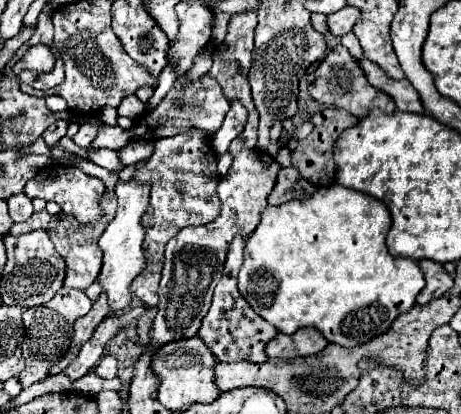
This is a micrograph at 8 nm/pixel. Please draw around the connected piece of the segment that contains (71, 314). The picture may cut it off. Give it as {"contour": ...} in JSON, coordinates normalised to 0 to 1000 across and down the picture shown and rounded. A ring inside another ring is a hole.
{"contour":[[[141,696],[119,710],[102,739],[80,739],[67,749],[54,749],[50,778],[54,778],[54,821],[50,821],[50,865],[59,870],[50,899],[41,903],[41,923],[50,937],[63,937],[76,923],[89,923],[102,913],[106,889],[137,865],[137,845],[150,845],[154,816],[158,816],[158,778],[176,763],[184,763],[197,749],[197,725],[180,700]]]}

